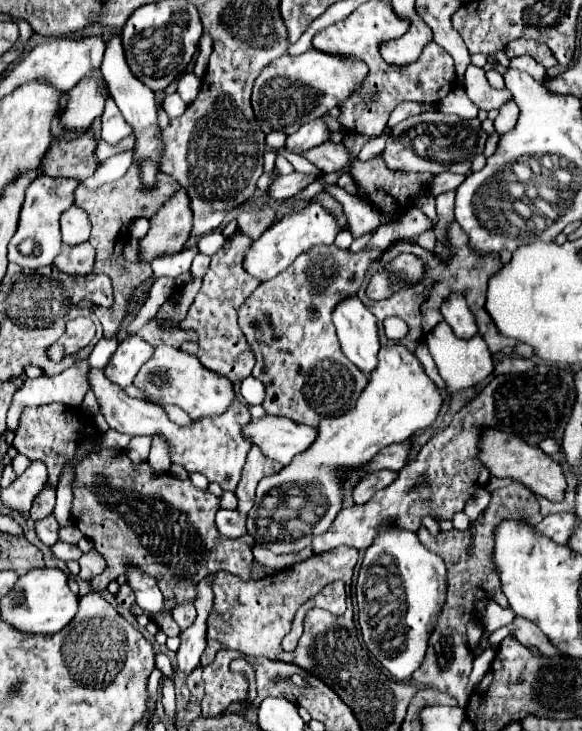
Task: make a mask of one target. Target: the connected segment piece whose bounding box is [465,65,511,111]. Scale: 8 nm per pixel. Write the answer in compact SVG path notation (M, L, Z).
M469 65L467 67L467 77L465 77L465 91L467 97L479 107L479 109L499 109L507 99L511 99L511 91L497 91L491 89L491 85L485 79L485 71Z

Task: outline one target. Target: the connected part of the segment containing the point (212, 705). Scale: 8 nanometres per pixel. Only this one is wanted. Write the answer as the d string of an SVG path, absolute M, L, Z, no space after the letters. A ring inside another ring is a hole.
M221 649L213 663L203 667L203 681L205 695L201 701L203 715L219 715L237 699L244 699L248 695L247 682L241 673L233 673L229 665L235 657L235 651ZM229 653L233 653L229 657ZM209 685L209 687L207 687ZM209 691L209 695L207 695Z

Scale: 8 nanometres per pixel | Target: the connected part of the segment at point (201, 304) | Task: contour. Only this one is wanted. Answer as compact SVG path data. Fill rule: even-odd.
M235 231L225 241L225 245L211 257L211 265L203 279L201 291L197 293L195 301L191 303L187 317L181 321L183 329L197 331L197 335L199 335L199 351L197 351L199 361L207 369L211 369L219 375L225 375L227 379L231 379L235 383L249 377L253 371L253 365L255 365L255 355L249 349L245 337L241 335L241 329L237 327L239 305L261 285L261 281L253 279L253 275L249 275L243 267L245 251L249 251L251 245L253 245L253 239L241 231Z

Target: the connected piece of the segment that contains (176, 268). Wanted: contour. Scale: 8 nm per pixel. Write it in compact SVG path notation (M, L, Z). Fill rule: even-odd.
M193 245L193 247L183 249L177 255L171 255L171 257L157 257L151 263L151 267L153 267L151 278L157 279L161 275L173 275L173 277L177 277L181 273L187 273L189 271L189 265L191 265L191 261L193 261L193 257L197 253L199 253L199 249L197 249L197 245Z

